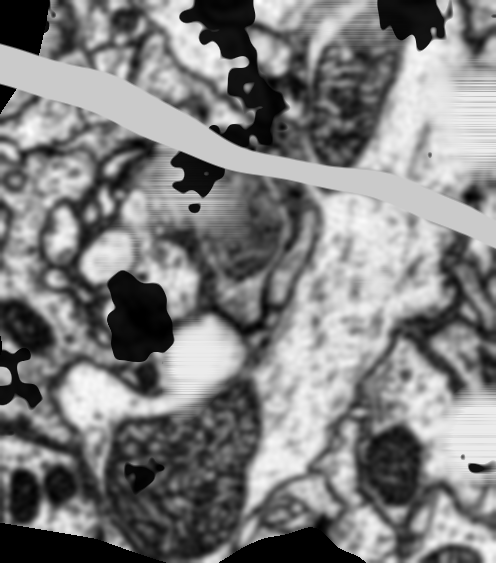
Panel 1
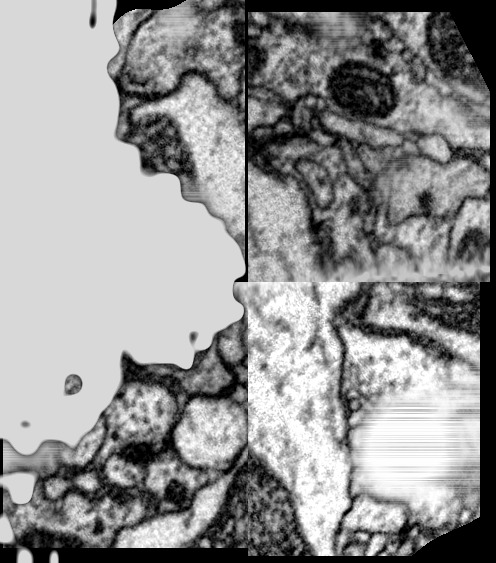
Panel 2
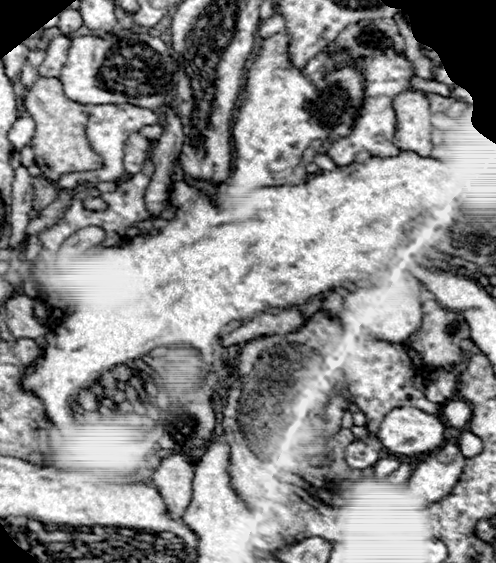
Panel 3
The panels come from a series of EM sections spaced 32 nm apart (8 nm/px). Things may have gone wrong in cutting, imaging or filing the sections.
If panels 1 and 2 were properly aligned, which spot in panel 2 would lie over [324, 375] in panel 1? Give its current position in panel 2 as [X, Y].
[303, 404]

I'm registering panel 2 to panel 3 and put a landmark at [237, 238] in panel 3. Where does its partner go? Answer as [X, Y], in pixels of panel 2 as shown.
[300, 319]

